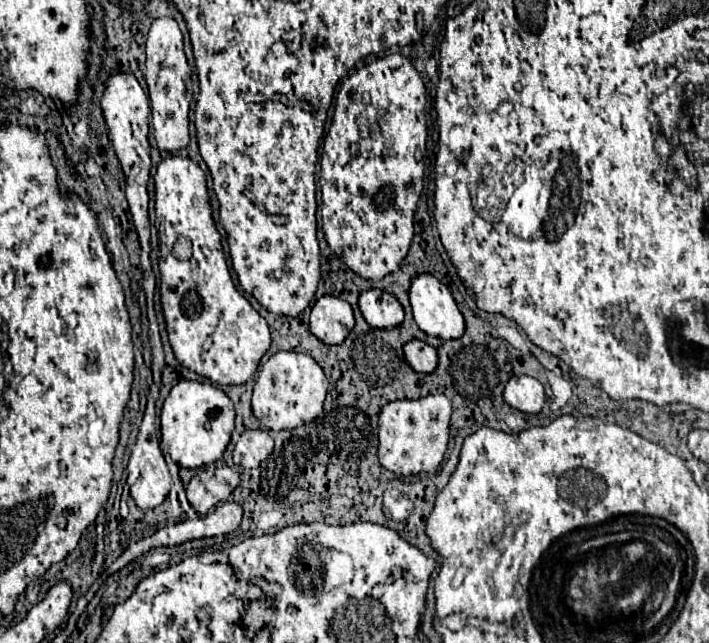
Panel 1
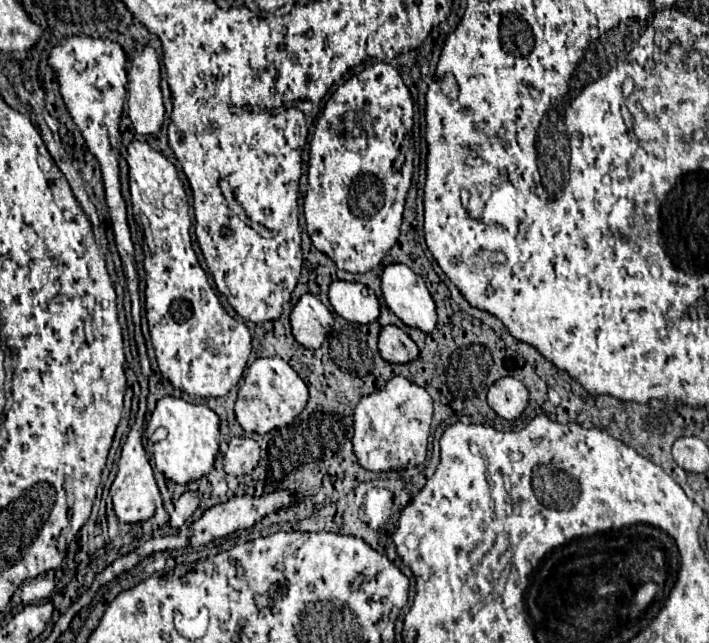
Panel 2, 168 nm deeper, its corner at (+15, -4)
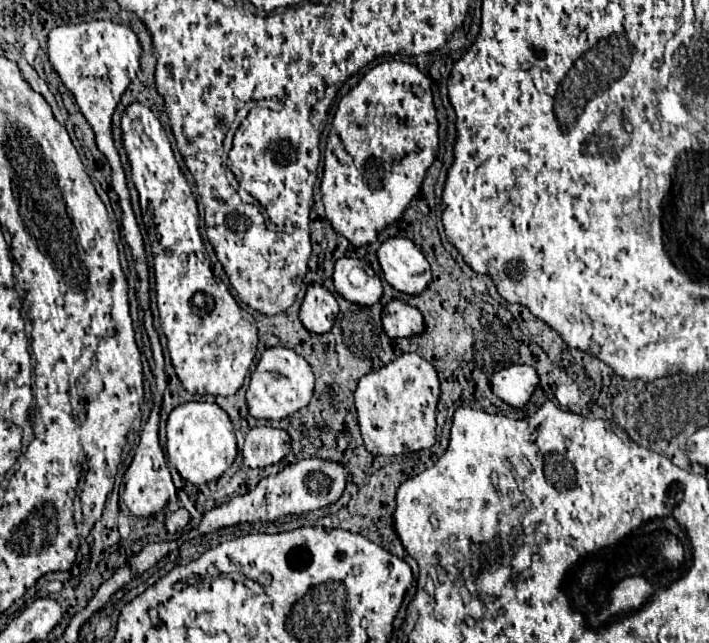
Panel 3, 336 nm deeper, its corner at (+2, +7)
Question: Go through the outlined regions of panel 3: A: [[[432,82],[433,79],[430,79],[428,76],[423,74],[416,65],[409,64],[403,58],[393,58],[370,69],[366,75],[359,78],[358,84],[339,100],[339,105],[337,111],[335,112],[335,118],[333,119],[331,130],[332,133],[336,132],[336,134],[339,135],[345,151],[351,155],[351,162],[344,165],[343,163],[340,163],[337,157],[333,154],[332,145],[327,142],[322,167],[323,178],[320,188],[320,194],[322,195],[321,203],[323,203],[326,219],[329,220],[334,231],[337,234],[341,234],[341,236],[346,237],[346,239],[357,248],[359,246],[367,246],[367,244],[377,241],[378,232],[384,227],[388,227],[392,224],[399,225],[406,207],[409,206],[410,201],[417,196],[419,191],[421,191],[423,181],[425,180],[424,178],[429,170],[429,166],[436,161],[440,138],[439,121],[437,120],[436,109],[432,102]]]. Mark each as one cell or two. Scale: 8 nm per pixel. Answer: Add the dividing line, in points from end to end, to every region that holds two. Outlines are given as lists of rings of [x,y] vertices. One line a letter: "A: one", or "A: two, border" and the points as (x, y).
A: one

